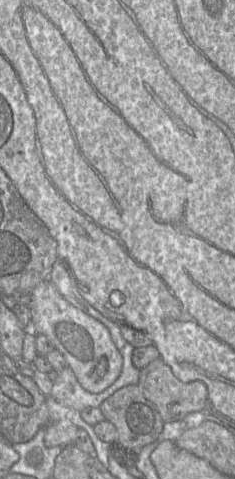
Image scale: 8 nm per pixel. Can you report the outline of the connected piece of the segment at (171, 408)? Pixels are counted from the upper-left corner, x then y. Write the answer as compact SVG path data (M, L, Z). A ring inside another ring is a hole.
M162 358L151 361L140 370L138 386L144 396L156 406L164 422L179 421L189 413L203 411L208 397L205 383L201 381L189 383L180 381Z

